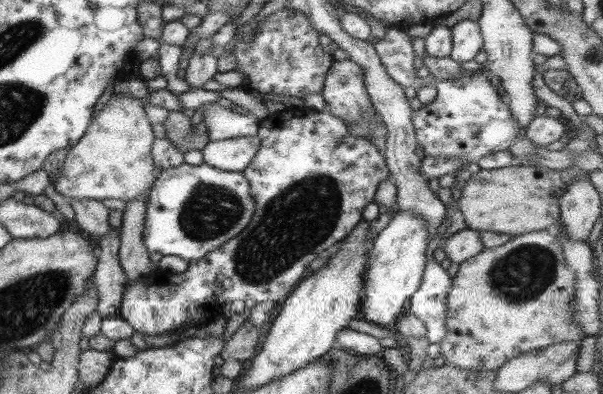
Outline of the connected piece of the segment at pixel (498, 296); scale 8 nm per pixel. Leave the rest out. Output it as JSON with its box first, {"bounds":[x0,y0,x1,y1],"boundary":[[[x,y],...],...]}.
{"bounds":[439,229,587,372],"boundary":[[[550,229],[513,236],[501,246],[485,248],[466,259],[452,278],[445,301],[444,327],[447,334],[439,343],[444,364],[461,370],[496,372],[509,359],[525,352],[587,337],[570,319],[569,300],[571,294],[575,294],[573,284],[575,275],[565,265],[561,243]]]}

